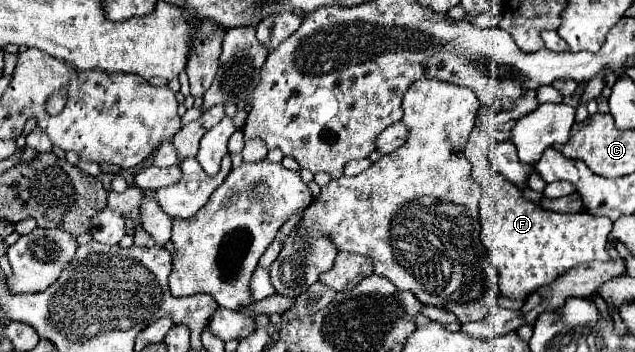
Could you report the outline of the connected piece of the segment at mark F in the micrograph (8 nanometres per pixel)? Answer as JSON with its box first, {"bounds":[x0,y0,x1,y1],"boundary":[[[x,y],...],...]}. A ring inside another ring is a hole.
{"bounds":[466,138,612,310],"boundary":[[[472,138],[466,146],[466,156],[474,166],[472,178],[482,186],[480,200],[480,238],[488,250],[488,260],[500,270],[500,298],[508,308],[518,310],[530,290],[550,284],[560,274],[570,270],[574,264],[592,260],[610,260],[608,256],[608,234],[612,230],[612,220],[594,214],[560,214],[546,210],[534,202],[522,198],[520,190],[506,180],[496,166],[488,160],[488,170],[484,170],[488,154],[488,142],[482,146],[482,138]]]}

